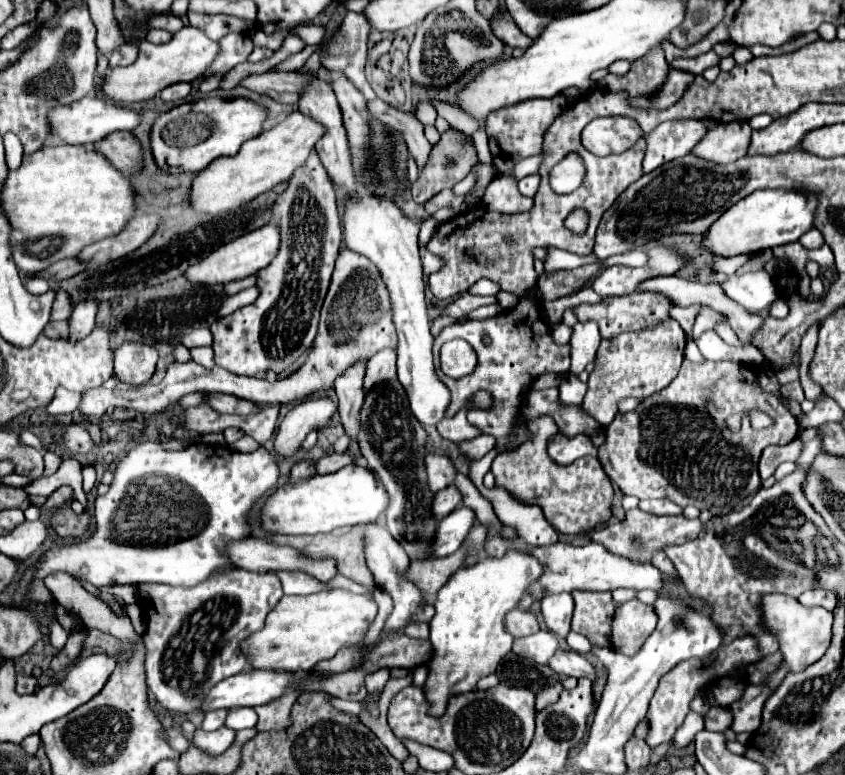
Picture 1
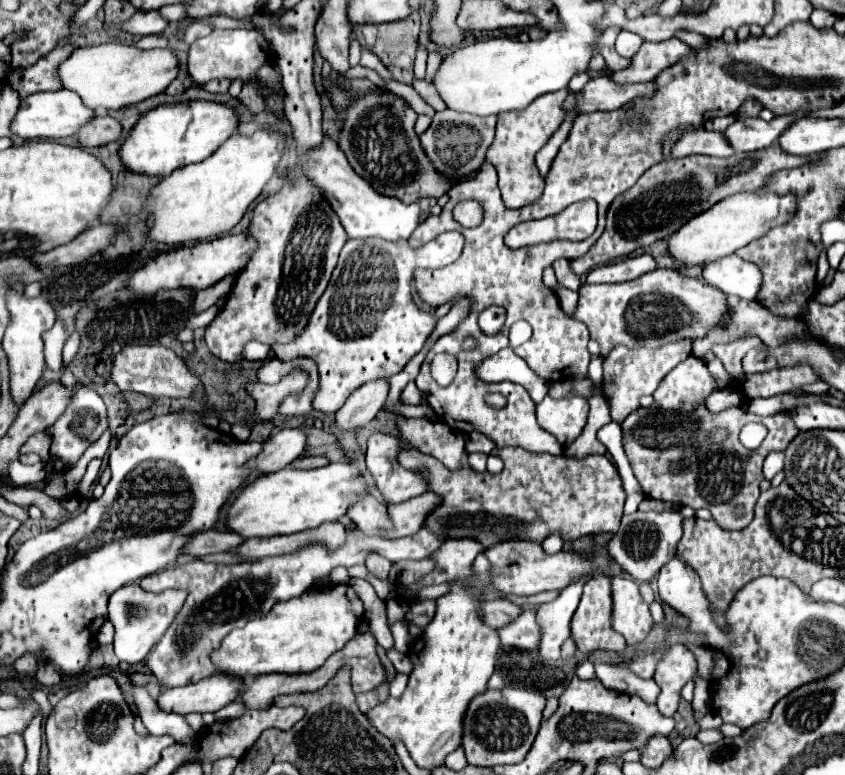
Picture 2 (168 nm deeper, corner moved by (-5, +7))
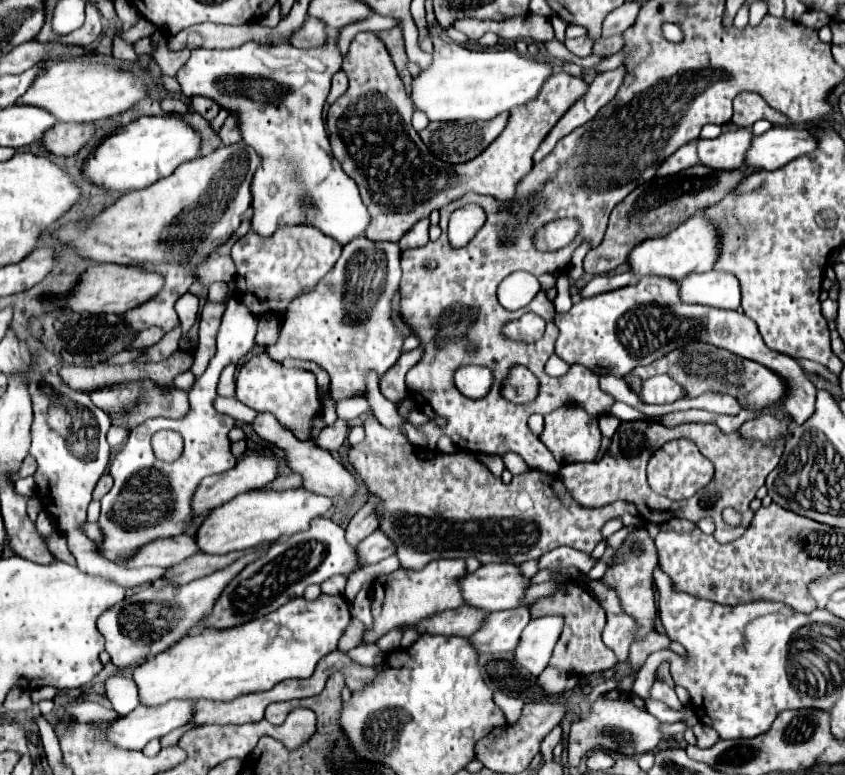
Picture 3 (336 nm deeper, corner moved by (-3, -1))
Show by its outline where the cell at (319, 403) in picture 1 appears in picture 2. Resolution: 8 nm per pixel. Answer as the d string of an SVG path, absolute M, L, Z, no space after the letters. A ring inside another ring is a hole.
M286 427L276 431L266 443L264 451L248 463L250 469L258 469L264 473L280 471L282 467L290 465L294 459L298 459L306 449L306 433L302 427Z

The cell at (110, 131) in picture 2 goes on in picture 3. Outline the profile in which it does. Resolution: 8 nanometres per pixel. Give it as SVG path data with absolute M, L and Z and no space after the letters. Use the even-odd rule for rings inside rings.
M56 123L42 135L42 147L54 155L74 155L94 135L92 123Z

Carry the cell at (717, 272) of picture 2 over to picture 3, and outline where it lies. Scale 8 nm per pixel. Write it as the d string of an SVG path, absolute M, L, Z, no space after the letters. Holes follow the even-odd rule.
M724 271L692 273L680 281L680 299L684 303L694 303L694 305L738 309L740 283L732 273Z

